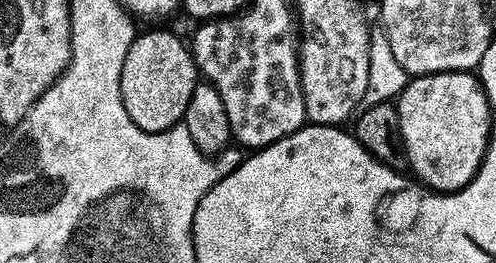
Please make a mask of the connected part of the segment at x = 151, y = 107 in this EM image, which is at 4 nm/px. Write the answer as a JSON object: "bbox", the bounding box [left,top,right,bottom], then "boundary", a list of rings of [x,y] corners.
{"bbox":[121,30,200,133],"boundary":[[[154,30],[142,35],[127,49],[126,65],[121,68],[122,100],[131,121],[144,133],[164,133],[183,123],[194,90],[200,83],[199,68],[189,47],[172,32]]]}

